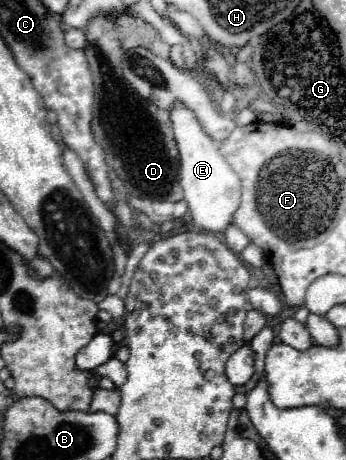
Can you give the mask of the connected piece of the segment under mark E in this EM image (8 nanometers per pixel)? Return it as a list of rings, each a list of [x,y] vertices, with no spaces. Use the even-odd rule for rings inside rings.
[[[176,103],[170,111],[170,119],[174,127],[174,139],[180,149],[180,185],[184,189],[184,201],[188,203],[192,223],[202,231],[224,233],[232,225],[234,213],[240,205],[240,177],[218,153],[218,143],[204,133],[188,107]]]

